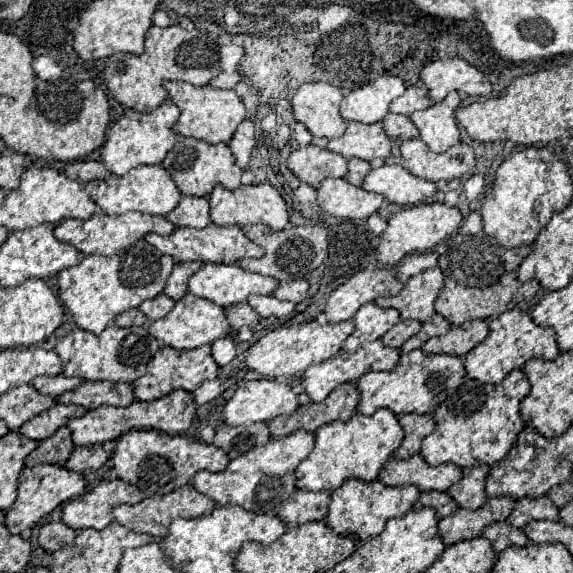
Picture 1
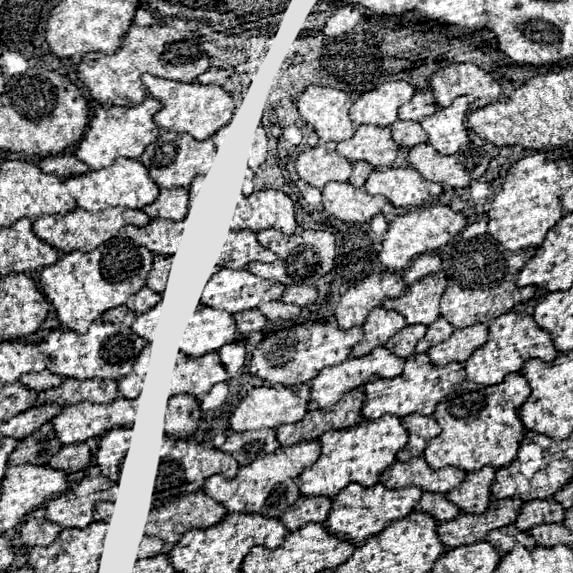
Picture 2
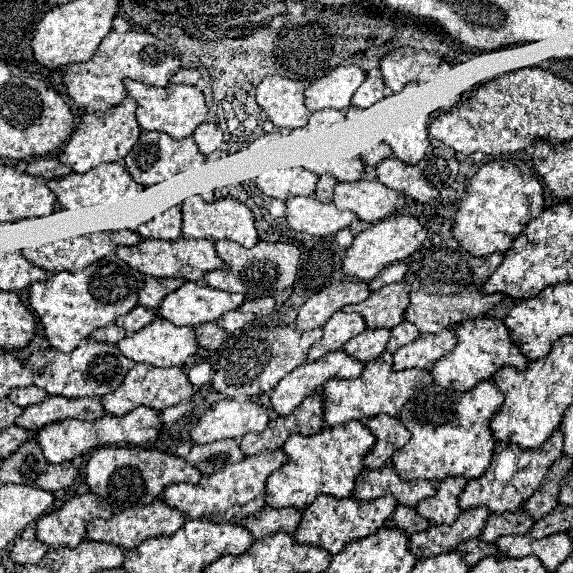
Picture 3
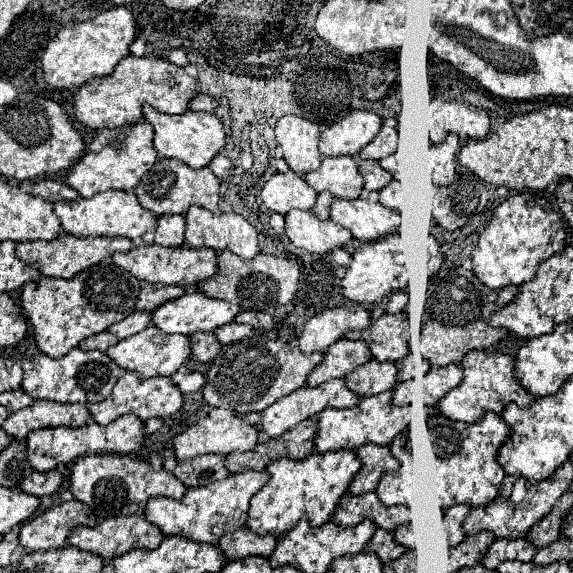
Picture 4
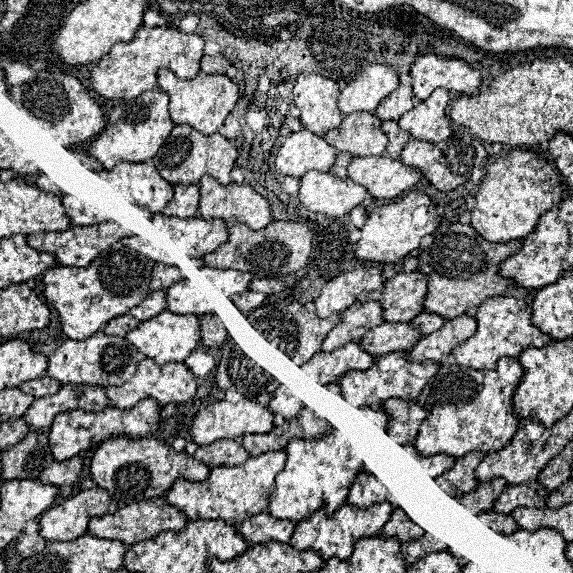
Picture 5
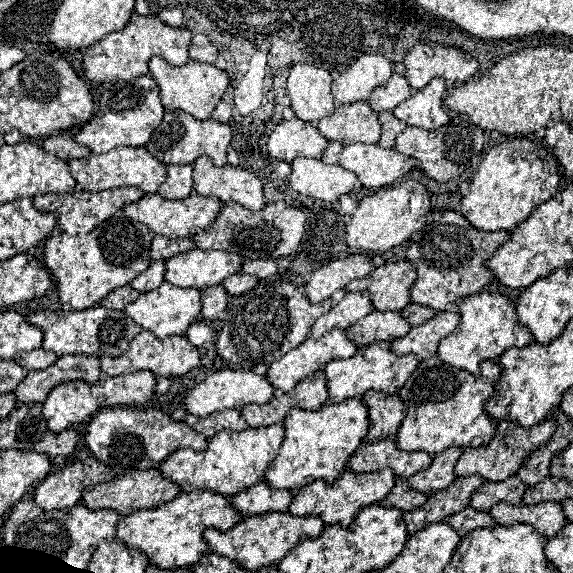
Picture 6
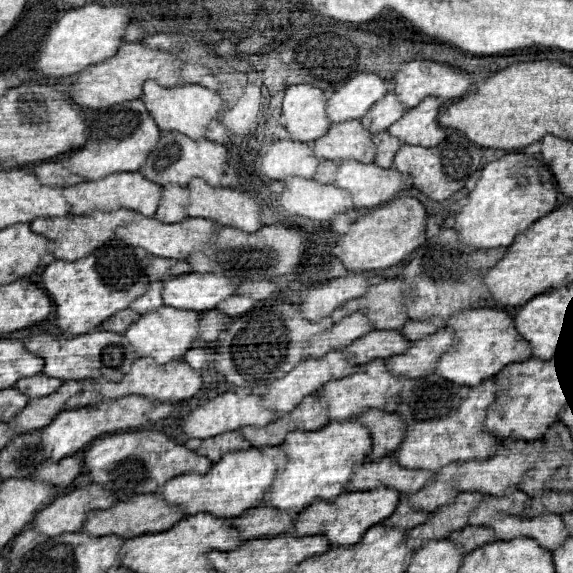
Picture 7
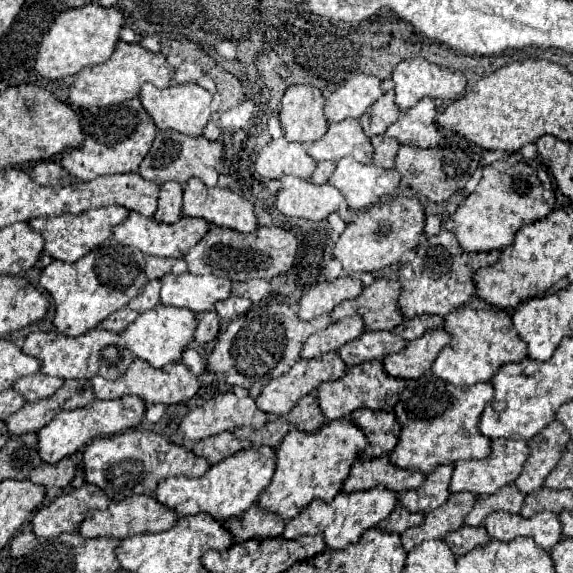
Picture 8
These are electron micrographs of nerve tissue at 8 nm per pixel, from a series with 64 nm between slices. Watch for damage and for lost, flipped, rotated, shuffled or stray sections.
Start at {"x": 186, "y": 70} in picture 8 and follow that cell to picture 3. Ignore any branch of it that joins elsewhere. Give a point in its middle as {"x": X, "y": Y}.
{"x": 188, "y": 77}

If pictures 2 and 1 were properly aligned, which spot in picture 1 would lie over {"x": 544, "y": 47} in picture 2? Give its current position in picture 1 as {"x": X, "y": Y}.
{"x": 531, "y": 43}

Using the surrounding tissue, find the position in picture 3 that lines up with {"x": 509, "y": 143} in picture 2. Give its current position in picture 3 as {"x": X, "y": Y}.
{"x": 474, "y": 149}

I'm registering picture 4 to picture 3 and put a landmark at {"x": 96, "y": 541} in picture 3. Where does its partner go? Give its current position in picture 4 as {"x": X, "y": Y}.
{"x": 82, "y": 548}

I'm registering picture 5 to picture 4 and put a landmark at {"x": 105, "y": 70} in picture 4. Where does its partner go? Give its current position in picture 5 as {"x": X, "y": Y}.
{"x": 125, "y": 39}

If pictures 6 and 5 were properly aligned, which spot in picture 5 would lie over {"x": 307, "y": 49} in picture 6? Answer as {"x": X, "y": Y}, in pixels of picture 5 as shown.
{"x": 313, "y": 57}

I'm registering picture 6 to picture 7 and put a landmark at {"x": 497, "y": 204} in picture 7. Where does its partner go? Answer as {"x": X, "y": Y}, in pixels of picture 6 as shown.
{"x": 498, "y": 189}

